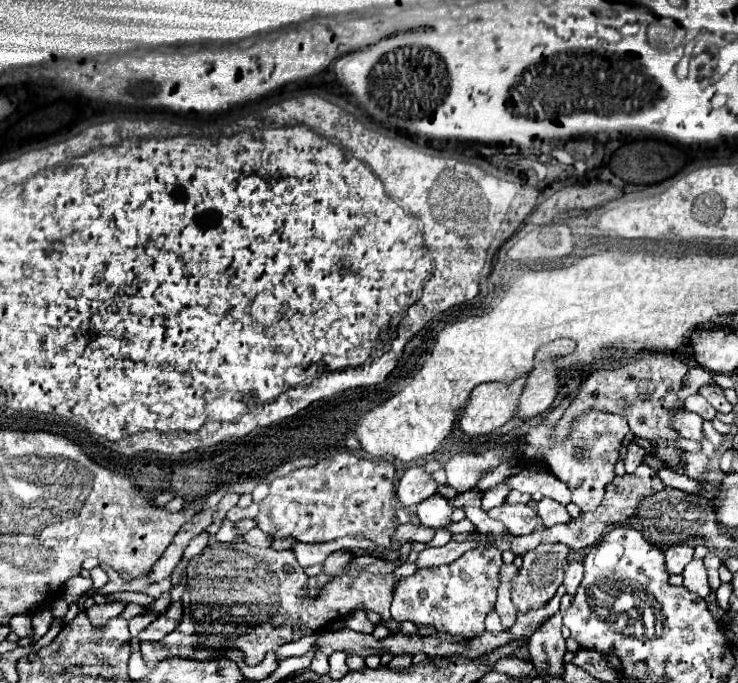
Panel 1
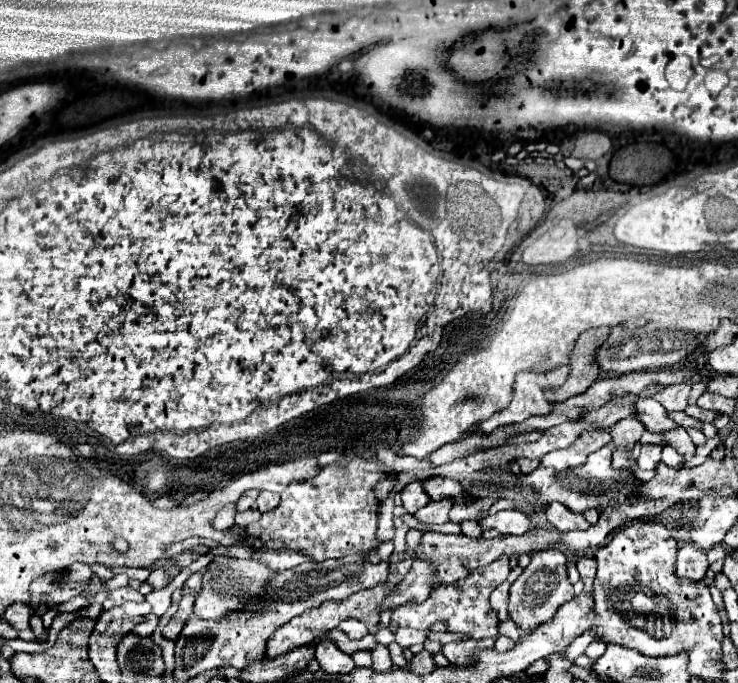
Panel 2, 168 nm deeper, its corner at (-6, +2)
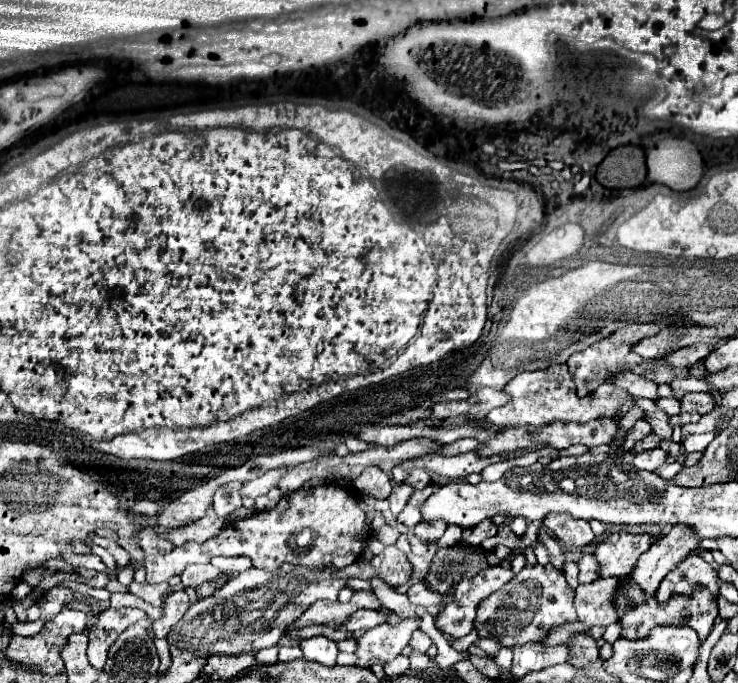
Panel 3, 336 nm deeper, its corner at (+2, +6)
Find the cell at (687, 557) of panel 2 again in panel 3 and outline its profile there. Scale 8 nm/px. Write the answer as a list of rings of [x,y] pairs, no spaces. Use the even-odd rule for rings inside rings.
[[[691,553],[691,557],[687,557],[687,561],[683,561],[677,569],[673,569],[663,579],[663,585],[659,585],[655,597],[659,603],[665,603],[665,601],[669,601],[671,595],[691,597],[693,591],[699,587],[709,589],[713,597],[719,595],[717,573],[697,553]]]

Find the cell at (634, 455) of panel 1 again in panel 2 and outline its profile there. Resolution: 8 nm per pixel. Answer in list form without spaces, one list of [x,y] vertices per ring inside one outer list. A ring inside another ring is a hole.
[[[641,445],[641,455],[637,459],[637,465],[641,469],[655,469],[659,459],[661,459],[661,445]]]

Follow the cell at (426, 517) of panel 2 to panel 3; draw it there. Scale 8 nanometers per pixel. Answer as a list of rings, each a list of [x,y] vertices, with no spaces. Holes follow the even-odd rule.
[[[415,491],[415,493],[411,495],[411,499],[407,501],[405,509],[399,513],[397,521],[403,523],[405,527],[415,527],[417,523],[421,523],[421,505],[423,505],[425,497],[429,497],[427,493],[425,493],[425,495],[423,495],[423,493],[425,493],[425,491]]]

